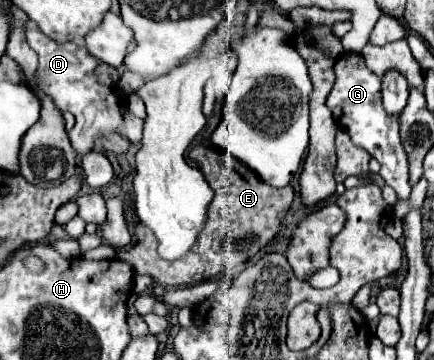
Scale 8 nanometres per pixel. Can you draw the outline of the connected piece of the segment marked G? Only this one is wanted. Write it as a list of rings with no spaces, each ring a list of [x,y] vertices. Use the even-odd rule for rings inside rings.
[[[342,54],[334,64],[334,72],[336,72],[336,82],[326,100],[326,106],[332,110],[334,120],[336,114],[342,114],[338,116],[336,124],[348,132],[350,140],[356,146],[366,148],[382,164],[380,176],[386,180],[388,186],[396,190],[398,202],[408,200],[412,192],[412,186],[408,182],[408,154],[400,144],[398,118],[390,118],[382,108],[380,78],[374,78],[374,74],[370,74],[360,54]],[[356,136],[372,136],[372,138],[356,138]]]

